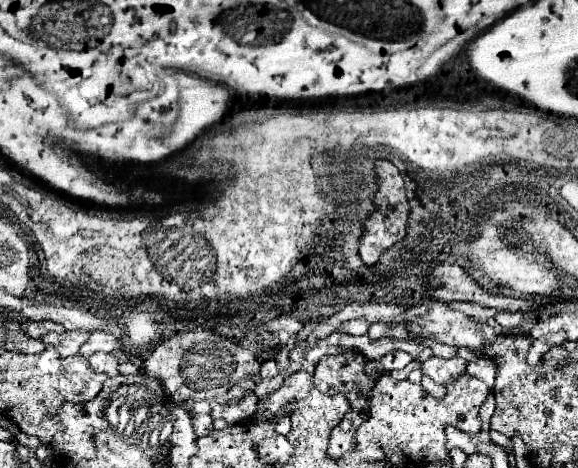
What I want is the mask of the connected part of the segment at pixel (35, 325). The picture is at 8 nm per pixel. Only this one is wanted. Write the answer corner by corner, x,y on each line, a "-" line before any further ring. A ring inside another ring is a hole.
30,321
26,325
26,335
32,337
32,339
38,339
50,331
56,331
56,333
62,333
64,327
58,325
58,323
52,323
52,321

